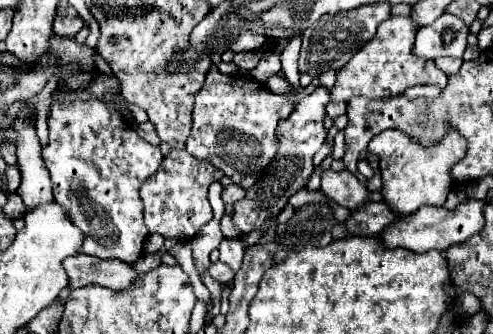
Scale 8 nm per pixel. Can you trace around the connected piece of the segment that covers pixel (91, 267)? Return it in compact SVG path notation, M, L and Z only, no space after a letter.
M68 256L62 266L68 274L68 288L84 288L88 284L106 286L112 290L126 290L138 276L132 264L120 260L98 260L94 256Z

